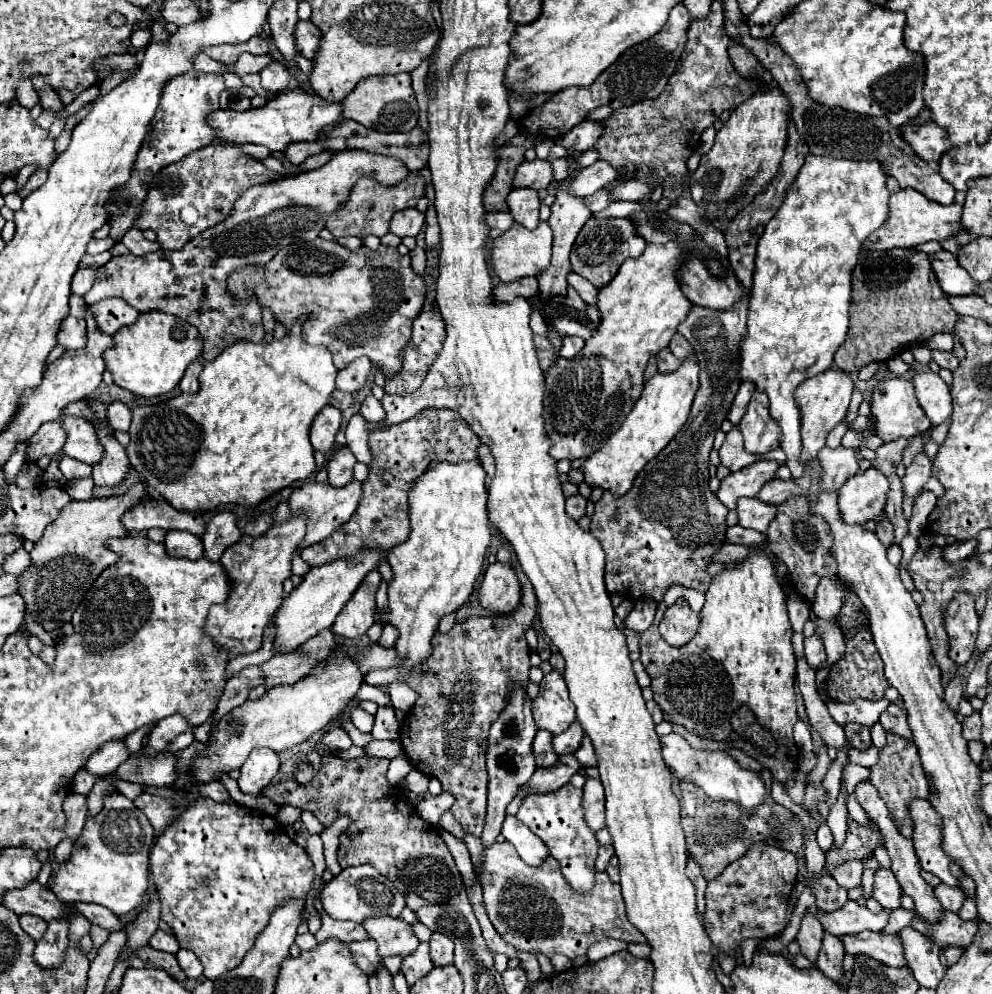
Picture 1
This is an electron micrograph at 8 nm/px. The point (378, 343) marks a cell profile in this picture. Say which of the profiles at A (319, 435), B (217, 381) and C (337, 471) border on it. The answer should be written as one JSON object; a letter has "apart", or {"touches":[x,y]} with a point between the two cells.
{"A":"apart","B":{"touches":[314,345]},"C":"apart"}

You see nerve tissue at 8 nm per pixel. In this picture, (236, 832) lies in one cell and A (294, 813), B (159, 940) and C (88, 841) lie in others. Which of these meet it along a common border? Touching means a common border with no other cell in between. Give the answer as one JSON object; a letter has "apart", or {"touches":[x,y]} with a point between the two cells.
{"A":{"touches":[279,822]},"B":{"touches":[176,941]},"C":{"touches":[149,854]}}

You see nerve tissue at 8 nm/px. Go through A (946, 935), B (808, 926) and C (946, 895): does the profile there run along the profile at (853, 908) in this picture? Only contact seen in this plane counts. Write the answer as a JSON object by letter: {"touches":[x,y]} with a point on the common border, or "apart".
{"A":"apart","B":{"touches":[820,923]},"C":"apart"}

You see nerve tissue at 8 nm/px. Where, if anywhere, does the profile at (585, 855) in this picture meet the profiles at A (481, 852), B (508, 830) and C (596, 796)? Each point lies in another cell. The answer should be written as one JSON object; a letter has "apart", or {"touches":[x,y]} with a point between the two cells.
{"A":{"touches":[568,882]},"B":{"touches":[534,833]},"C":{"touches":[584,813]}}

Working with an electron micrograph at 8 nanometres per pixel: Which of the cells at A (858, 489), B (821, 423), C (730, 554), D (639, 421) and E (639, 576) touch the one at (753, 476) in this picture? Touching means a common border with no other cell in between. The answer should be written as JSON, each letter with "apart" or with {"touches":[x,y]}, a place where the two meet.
{"A":"apart","B":"apart","C":"apart","D":"apart","E":{"touches":[724,504]}}

